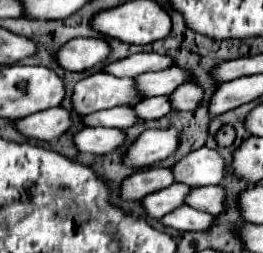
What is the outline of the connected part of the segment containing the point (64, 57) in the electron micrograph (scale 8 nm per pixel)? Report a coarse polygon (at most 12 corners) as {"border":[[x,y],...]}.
{"border":[[100,37],[72,39],[56,63],[84,71],[104,61],[110,47]]}

